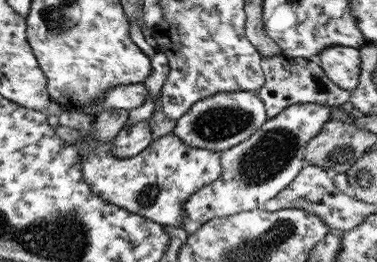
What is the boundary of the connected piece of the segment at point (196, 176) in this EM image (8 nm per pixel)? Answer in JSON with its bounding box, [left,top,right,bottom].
[58,110,222,227]

